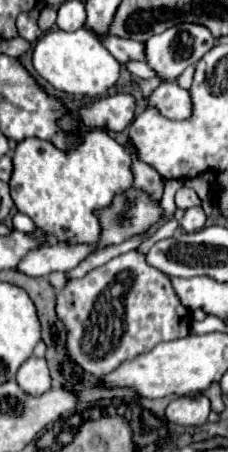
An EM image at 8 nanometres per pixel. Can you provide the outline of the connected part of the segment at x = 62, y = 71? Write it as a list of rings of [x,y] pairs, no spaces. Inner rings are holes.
[[[80,28],[76,32],[64,30],[50,30],[42,38],[38,38],[32,56],[36,72],[50,82],[56,90],[82,96],[82,98],[102,98],[120,78],[120,64],[118,60],[86,30]]]

